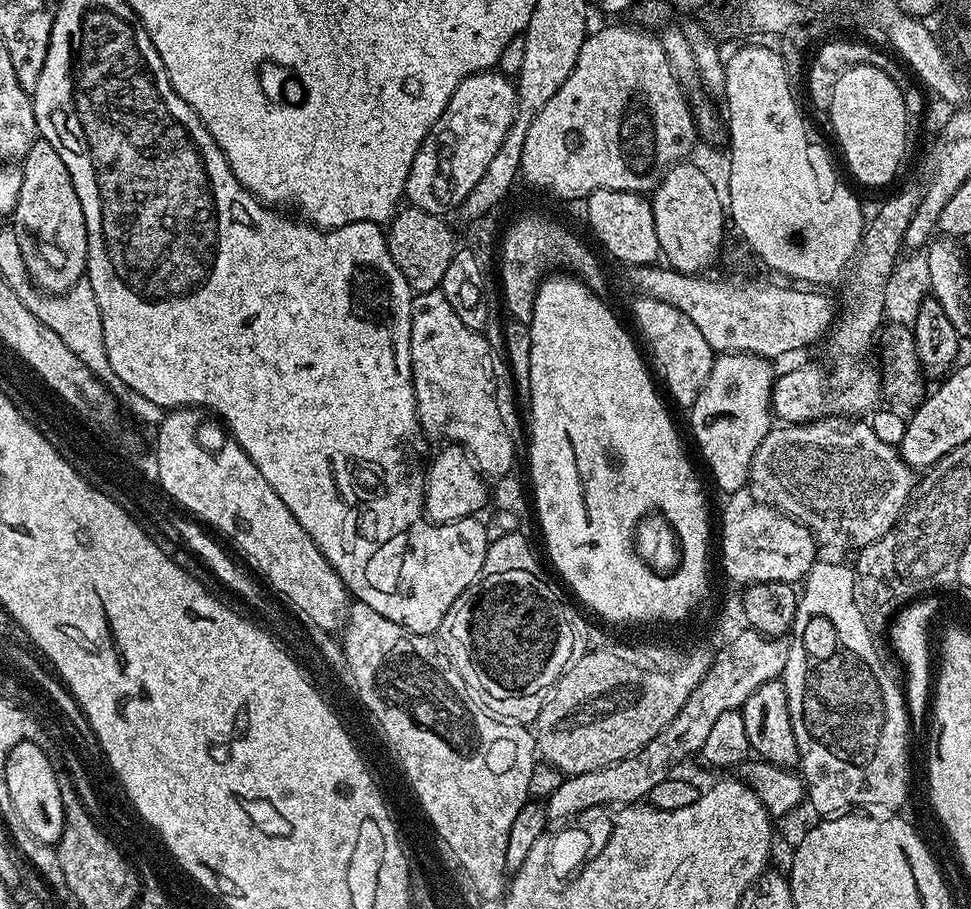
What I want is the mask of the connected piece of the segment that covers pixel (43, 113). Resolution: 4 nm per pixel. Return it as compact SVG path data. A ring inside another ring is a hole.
M47 54L46 66L42 68L39 84L32 96L36 131L46 142L50 142L50 146L54 146L54 150L58 150L62 162L66 162L74 190L96 192L96 184L92 184L92 164L88 164L88 152L84 152L84 132L80 132L80 124L76 124L76 116L72 116L72 104L68 104L68 80L64 80L64 68L68 68L68 56Z

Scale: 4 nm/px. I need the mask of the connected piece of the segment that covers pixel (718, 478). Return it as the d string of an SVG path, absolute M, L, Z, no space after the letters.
M725 352L712 361L710 378L690 409L692 436L712 471L712 480L724 494L745 491L754 450L773 427L770 411L774 371L763 356Z

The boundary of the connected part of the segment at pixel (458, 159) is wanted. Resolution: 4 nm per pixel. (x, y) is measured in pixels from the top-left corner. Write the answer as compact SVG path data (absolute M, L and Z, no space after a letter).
M489 70L464 77L414 158L408 175L407 199L415 207L437 214L459 209L470 190L474 190L478 178L482 178L490 162L494 162L516 122L517 107L518 88L508 76Z

